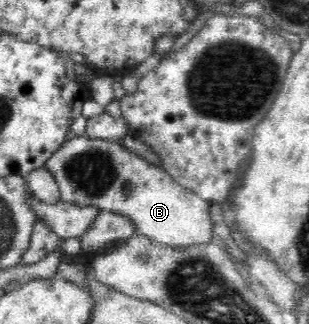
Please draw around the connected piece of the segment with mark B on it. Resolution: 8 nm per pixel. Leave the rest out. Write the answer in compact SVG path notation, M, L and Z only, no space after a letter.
M87 134L67 140L45 162L44 167L56 179L58 197L63 202L93 204L101 212L128 217L138 235L171 247L208 245L214 240L209 204L190 189L179 185L165 170L148 164L129 152L117 140L89 138Z

